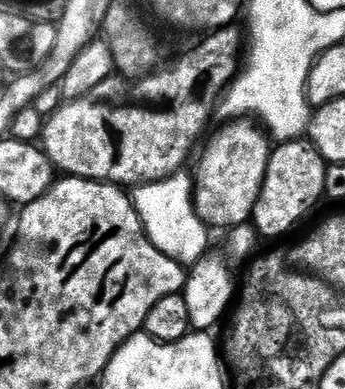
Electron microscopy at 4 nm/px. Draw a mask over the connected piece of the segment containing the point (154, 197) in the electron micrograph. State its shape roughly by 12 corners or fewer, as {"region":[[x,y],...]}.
{"region":[[191,185],[135,187],[144,233],[191,268],[209,253],[209,227]]}

